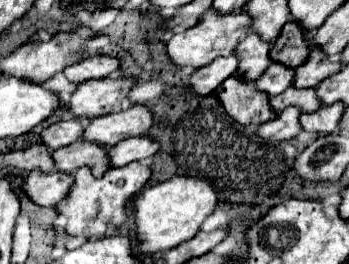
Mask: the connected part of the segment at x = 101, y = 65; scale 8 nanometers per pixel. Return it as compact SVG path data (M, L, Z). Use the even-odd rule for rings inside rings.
M98 54L98 56L92 56L88 60L82 60L78 64L64 68L64 76L76 84L92 80L92 78L106 78L112 74L116 76L120 72L122 72L120 60L114 56L106 56L106 54Z

